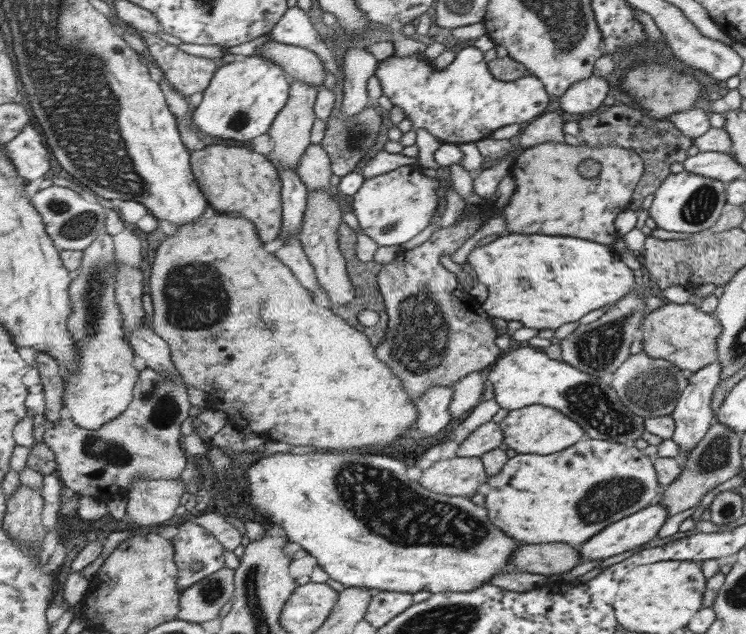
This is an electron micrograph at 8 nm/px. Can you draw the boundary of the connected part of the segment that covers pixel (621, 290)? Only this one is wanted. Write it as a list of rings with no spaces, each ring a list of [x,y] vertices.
[[[509,233],[472,250],[468,263],[488,290],[486,300],[480,305],[484,314],[506,322],[517,320],[537,330],[557,330],[570,322],[578,322],[593,310],[606,310],[636,285],[631,268],[610,246],[571,236]]]

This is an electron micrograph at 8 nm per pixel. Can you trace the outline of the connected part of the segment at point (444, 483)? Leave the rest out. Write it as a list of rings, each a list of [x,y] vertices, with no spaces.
[[[479,457],[438,461],[422,472],[418,480],[425,488],[449,496],[469,497],[487,486],[487,472]]]

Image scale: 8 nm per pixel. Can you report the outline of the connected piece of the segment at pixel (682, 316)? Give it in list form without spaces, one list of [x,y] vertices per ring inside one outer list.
[[[665,302],[643,320],[641,333],[643,351],[653,358],[673,363],[677,368],[690,374],[716,361],[716,341],[722,333],[720,322],[712,314],[704,314],[695,306]]]

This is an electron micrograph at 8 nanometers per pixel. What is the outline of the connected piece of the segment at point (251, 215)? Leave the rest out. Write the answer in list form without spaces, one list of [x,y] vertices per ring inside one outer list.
[[[223,143],[191,153],[192,170],[200,190],[213,209],[223,215],[243,217],[257,227],[263,243],[279,239],[283,224],[283,180],[276,164],[251,147]]]

